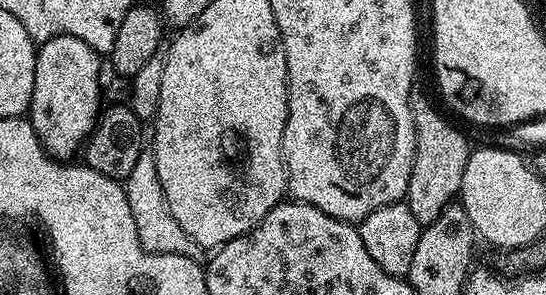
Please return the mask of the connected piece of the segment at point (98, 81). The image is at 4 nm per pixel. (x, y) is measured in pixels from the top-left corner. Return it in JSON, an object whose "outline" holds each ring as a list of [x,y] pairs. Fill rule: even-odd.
{"outline":[[[64,33],[58,37],[52,37],[40,42],[37,58],[35,59],[35,87],[31,95],[31,103],[27,120],[33,124],[35,135],[45,152],[58,161],[68,162],[78,156],[79,150],[89,139],[94,125],[99,120],[99,114],[103,109],[102,86],[103,74],[101,75],[102,54],[97,53],[83,39],[75,39]]]}

